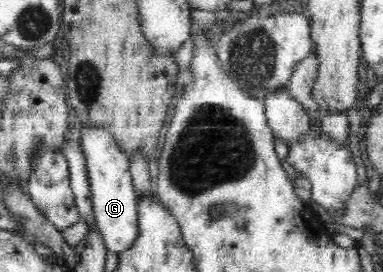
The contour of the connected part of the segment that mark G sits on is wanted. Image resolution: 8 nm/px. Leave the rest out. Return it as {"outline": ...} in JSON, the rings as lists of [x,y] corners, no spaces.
{"outline":[[[82,126],[80,151],[86,162],[94,220],[108,251],[121,254],[138,238],[138,200],[130,174],[129,155],[111,138],[111,131]]]}

